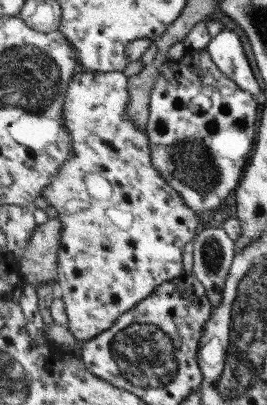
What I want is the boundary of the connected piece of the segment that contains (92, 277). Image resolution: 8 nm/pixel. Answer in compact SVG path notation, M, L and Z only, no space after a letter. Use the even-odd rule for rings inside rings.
M81 69L80 72L75 74L73 80L70 81L63 108L66 126L73 138L73 154L72 157L66 159L66 162L61 166L57 175L53 176L51 185L41 194L41 196L45 196L47 202L58 212L58 218L63 224L62 246L59 252L58 282L56 285L59 297L66 304L66 311L69 317L69 331L79 342L95 339L105 330L112 328L112 326L117 324L118 318L121 318L122 315L129 312L134 306L140 304L140 302L145 301L145 298L148 298L158 286L169 281L174 281L183 273L187 272L183 260L184 249L188 243L195 240L200 232L200 226L202 226L200 224L200 216L198 216L199 212L194 212L191 206L185 204L185 200L181 197L181 194L177 190L174 190L169 185L169 182L166 182L166 179L161 175L161 170L158 170L157 166L154 166L153 155L150 150L150 137L147 135L146 128L141 128L141 126L137 125L137 122L133 122L133 118L129 118L129 114L126 112L129 100L129 77L123 71L96 73L95 71ZM88 172L102 172L114 184L116 194L114 194L114 198L110 202L100 202L100 200L96 200L96 198L90 196L90 192L88 192L88 188L84 184L84 176Z

